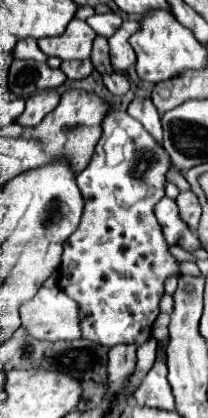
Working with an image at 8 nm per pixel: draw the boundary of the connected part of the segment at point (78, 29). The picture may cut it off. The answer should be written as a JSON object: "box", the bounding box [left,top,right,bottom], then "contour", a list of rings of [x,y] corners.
{"box":[38,20,96,60],"contour":[[[72,20],[64,34],[58,38],[42,38],[38,40],[38,46],[46,56],[56,56],[60,60],[86,60],[90,58],[94,38],[96,32],[86,22]]]}

